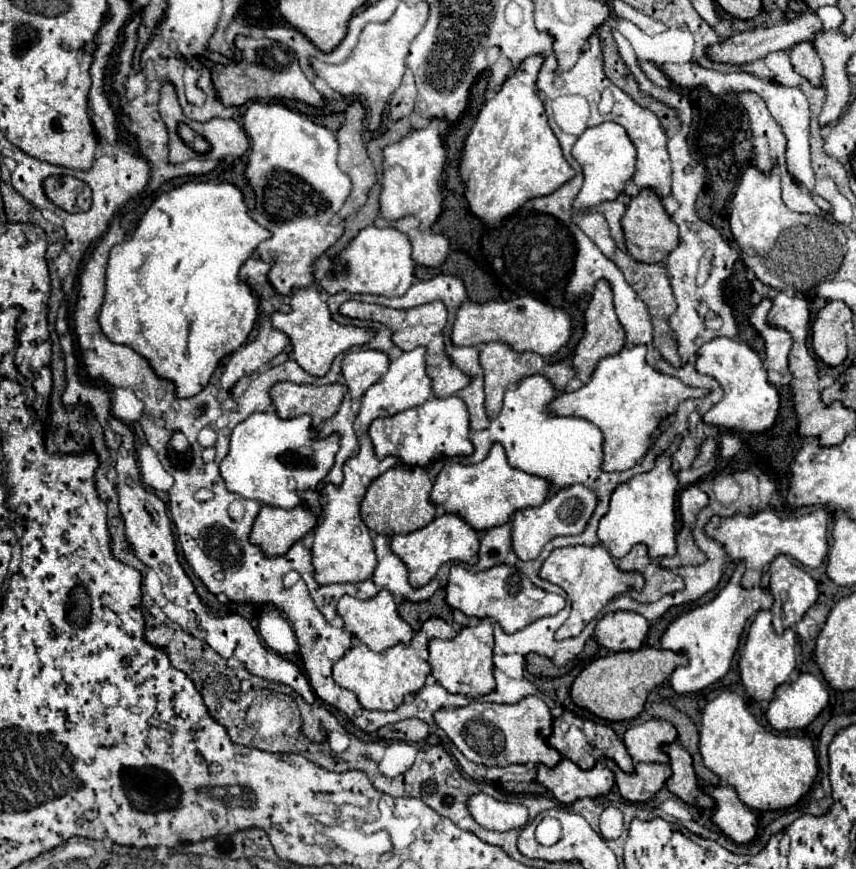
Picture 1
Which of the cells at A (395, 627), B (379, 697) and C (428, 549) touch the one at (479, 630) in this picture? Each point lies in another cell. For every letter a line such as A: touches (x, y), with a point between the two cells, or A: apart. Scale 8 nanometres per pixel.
A: apart
B: touches (428, 647)
C: apart

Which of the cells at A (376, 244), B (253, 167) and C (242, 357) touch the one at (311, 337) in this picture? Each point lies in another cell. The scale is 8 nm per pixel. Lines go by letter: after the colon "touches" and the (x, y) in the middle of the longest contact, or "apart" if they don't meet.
A: touches (318, 289)
B: touches (299, 289)
C: touches (279, 330)

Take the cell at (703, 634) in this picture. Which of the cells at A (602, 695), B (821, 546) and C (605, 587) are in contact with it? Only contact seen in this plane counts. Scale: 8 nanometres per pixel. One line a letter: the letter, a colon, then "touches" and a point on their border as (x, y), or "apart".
A: touches (677, 666)
B: touches (743, 574)
C: apart

